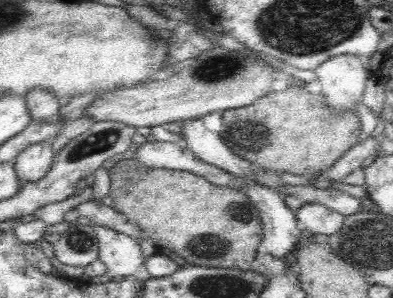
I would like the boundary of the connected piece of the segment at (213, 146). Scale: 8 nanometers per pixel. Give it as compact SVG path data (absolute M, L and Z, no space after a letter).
M195 119L190 125L178 122L185 147L205 163L218 167L232 175L252 175L256 170L247 160L235 155L226 145L221 134L213 133L204 126L203 119Z

